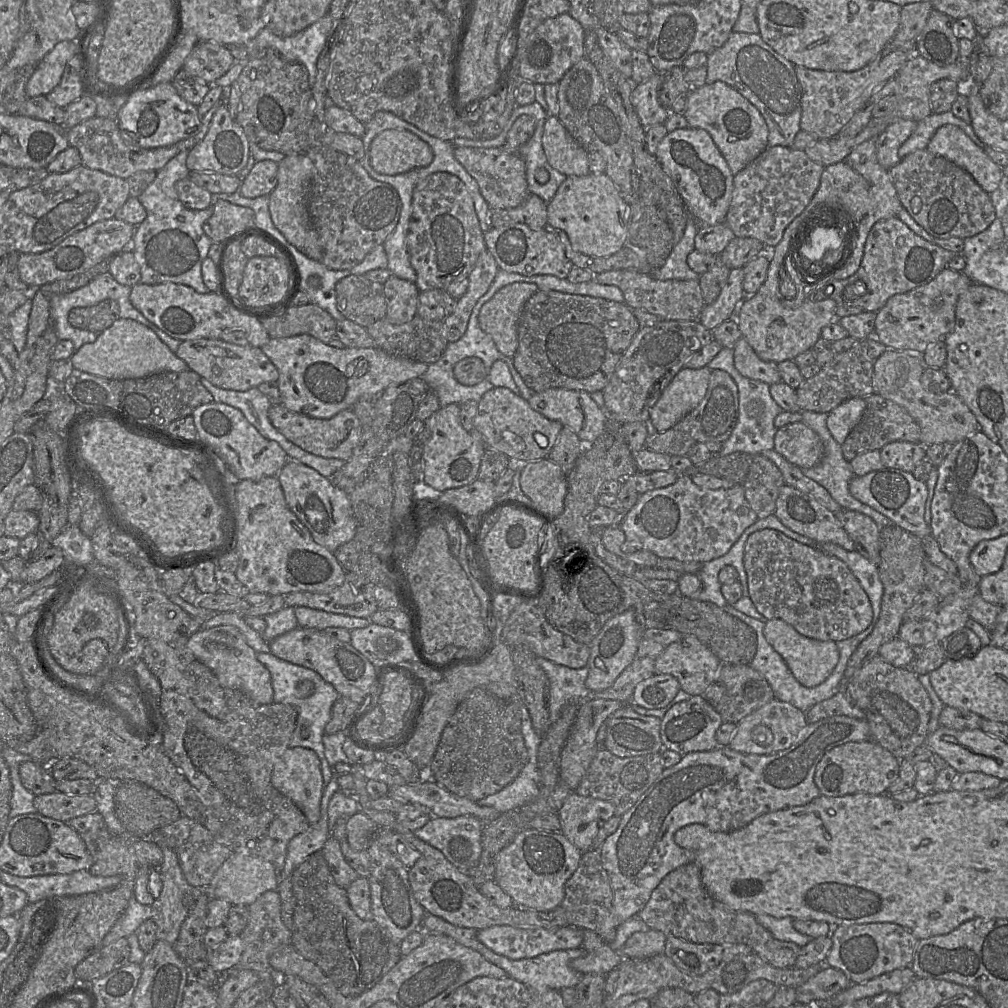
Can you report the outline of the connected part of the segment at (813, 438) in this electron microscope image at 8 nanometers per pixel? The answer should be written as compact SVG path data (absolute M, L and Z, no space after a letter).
M801 421L777 429L774 450L799 468L817 465L824 455L820 437Z

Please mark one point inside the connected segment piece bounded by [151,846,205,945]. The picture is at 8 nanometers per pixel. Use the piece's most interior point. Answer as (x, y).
(169, 910)

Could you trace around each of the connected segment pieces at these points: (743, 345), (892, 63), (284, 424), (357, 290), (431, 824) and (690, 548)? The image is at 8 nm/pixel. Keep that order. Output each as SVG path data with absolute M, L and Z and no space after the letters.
M744 337L736 342L733 354L734 366L742 376L768 385L782 381L778 363L761 360Z
M889 44L872 62L856 71L823 71L795 66L802 95L800 128L818 139L838 136L856 112L873 101L874 92L896 76L912 54L914 52L897 50Z
M273 404L268 411L272 425L289 441L303 450L324 458L337 458L347 462L362 434L362 426L352 409L338 412L331 418L314 418L288 410L281 404Z
M350 274L336 283L335 292L339 312L362 327L386 317L386 297L381 283L364 275Z
M473 816L433 817L414 834L440 850L463 873L478 865L483 823Z
M681 474L674 484L641 494L625 516L619 516L618 525L625 533L621 550L624 553L648 550L661 559L703 564L725 555L743 532L758 519L745 498L741 484L735 484L731 488L711 490L699 487L692 481L691 476Z

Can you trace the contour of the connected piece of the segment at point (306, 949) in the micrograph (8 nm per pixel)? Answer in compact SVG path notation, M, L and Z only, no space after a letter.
M321 852L310 854L291 875L295 898L292 945L316 964L338 990L355 997L377 984L402 958L395 944L374 920L363 920L352 909L346 889L338 886Z

